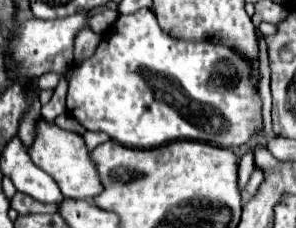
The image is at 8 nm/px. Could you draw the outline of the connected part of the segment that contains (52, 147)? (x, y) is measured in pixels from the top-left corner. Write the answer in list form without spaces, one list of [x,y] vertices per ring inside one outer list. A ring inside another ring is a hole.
[[[39,119],[37,137],[29,149],[29,157],[37,167],[41,167],[45,173],[49,173],[55,179],[63,197],[67,197],[67,199],[93,201],[103,191],[95,161],[91,159],[91,153],[85,145],[83,137],[77,133],[67,133],[67,131],[59,129],[57,125],[49,125],[43,119]]]

